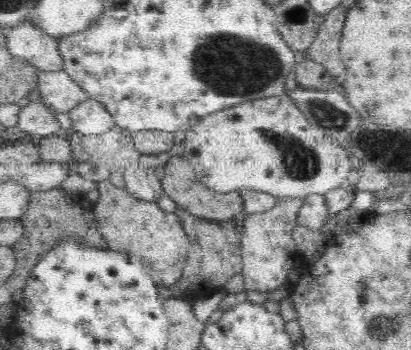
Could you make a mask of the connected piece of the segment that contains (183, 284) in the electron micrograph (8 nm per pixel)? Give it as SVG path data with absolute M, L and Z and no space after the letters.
M179 207L174 212L177 213L182 224L185 224L184 229L192 242L186 255L180 279L170 287L157 284L159 296L161 300L177 298L189 303L209 298L213 293L218 292L222 286L225 286L231 277L242 273L239 220L232 218L228 222L217 222L212 219L203 219Z

